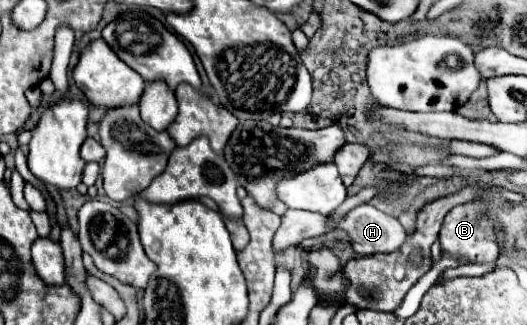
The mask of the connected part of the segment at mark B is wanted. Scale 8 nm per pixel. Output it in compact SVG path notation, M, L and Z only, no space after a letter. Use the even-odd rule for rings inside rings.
M460 204L446 214L442 230L440 230L442 252L446 252L454 258L466 260L470 264L490 264L490 262L498 260L496 238L492 234L490 222L486 222L482 210L484 210L484 204Z

